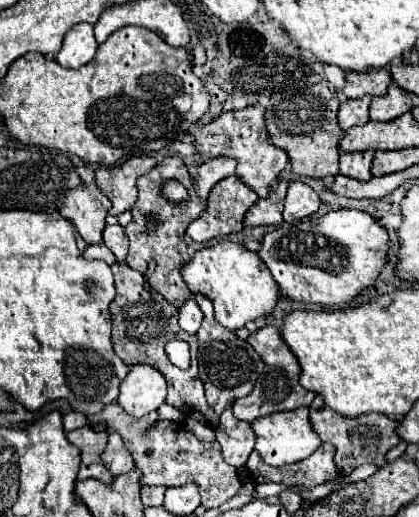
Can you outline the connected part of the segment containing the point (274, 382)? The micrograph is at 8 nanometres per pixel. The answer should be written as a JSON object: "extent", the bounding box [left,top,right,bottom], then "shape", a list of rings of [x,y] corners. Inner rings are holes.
{"extent":[232,325,316,423],"shape":[[[266,325],[262,329],[258,329],[256,333],[252,333],[248,337],[248,343],[256,349],[256,353],[262,357],[262,361],[266,363],[266,371],[260,377],[258,385],[254,385],[254,391],[248,397],[236,399],[232,405],[234,417],[252,423],[258,417],[270,415],[270,413],[278,413],[278,411],[290,411],[290,409],[298,409],[298,407],[308,407],[312,403],[312,399],[316,397],[316,393],[306,391],[300,383],[298,383],[298,375],[300,375],[300,367],[298,361],[294,357],[294,353],[290,353],[290,349],[284,345],[280,333],[276,327]]]}

